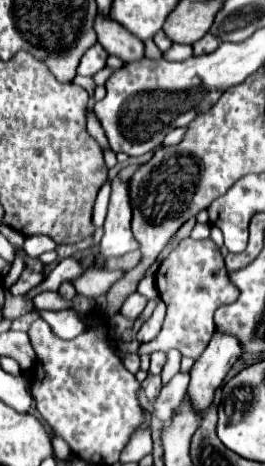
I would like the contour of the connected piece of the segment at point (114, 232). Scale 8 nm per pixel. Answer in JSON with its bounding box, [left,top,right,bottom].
[101,177,139,259]

